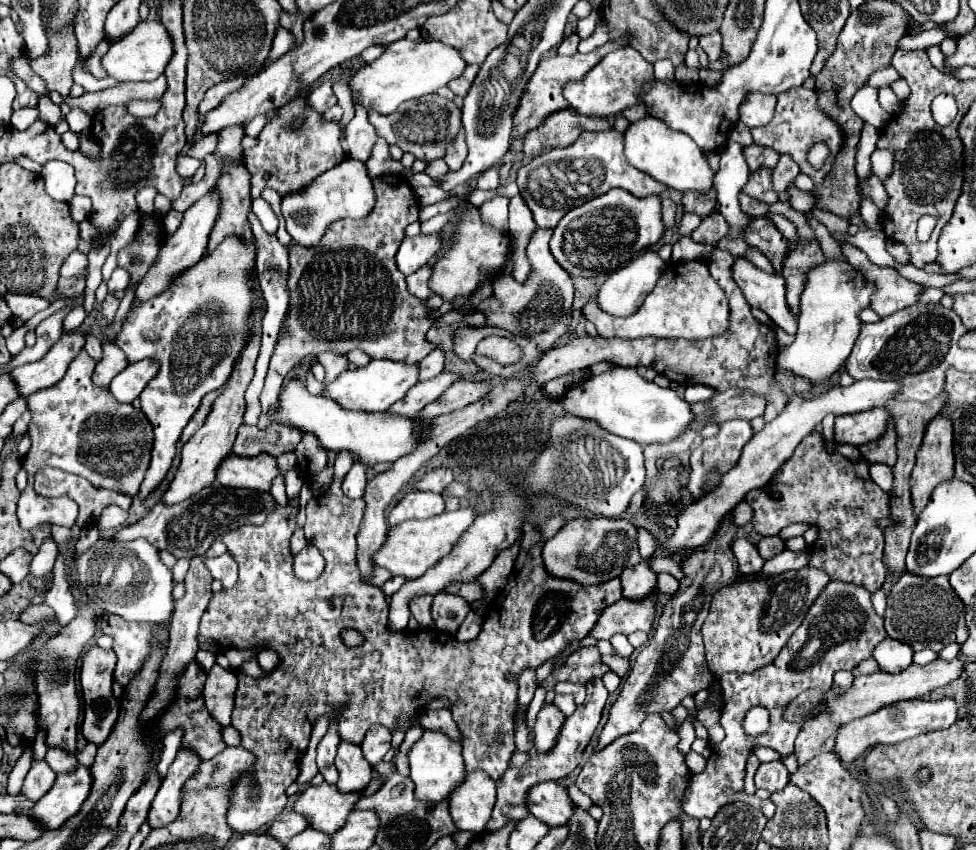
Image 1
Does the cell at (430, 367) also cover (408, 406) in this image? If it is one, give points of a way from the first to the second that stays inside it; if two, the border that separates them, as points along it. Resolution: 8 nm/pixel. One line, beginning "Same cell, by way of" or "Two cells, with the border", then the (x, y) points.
Two cells, with the border (419, 381), (427, 381), (433, 379), (434, 377), (436, 377), (436, 375), (442, 374), (445, 370)

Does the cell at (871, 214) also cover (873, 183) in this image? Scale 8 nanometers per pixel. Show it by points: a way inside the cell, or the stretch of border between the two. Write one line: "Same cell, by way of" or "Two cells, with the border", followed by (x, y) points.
Two cells, with the border (862, 195), (868, 194), (872, 198), (872, 201), (874, 201), (874, 203), (881, 210), (883, 210)

